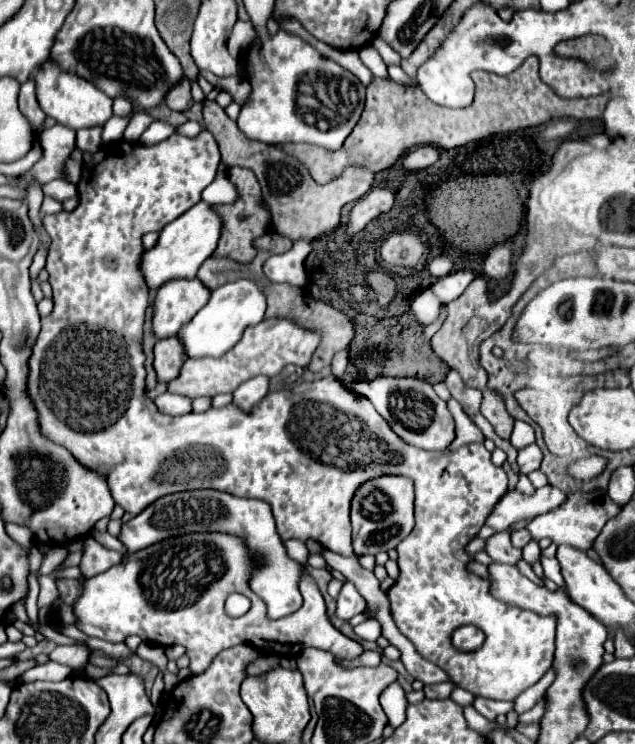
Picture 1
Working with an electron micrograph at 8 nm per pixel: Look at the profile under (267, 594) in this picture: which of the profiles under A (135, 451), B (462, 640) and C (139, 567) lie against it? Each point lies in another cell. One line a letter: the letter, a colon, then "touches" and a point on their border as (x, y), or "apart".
A: touches (227, 493)
B: apart
C: touches (249, 572)

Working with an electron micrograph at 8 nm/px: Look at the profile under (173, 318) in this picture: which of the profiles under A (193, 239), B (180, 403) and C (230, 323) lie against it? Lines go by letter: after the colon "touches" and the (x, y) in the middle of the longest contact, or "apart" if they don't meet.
A: touches (172, 279)
B: apart
C: touches (195, 314)

